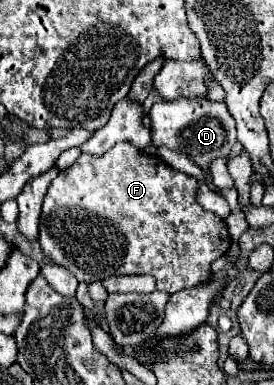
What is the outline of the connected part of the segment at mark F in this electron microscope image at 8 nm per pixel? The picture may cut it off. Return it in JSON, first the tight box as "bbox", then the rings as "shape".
{"bbox":[39,143,231,295],"shape":[[[117,143],[113,149],[109,149],[101,157],[89,155],[89,153],[81,155],[71,167],[67,167],[65,171],[61,171],[53,179],[51,187],[47,189],[45,203],[43,203],[41,227],[39,227],[39,243],[41,243],[45,259],[49,259],[49,261],[53,261],[53,263],[69,269],[77,277],[77,281],[83,281],[83,283],[103,281],[107,277],[113,277],[115,273],[117,275],[151,275],[157,281],[157,289],[163,289],[163,291],[167,291],[167,293],[173,295],[173,293],[177,293],[181,289],[195,287],[197,283],[199,285],[207,283],[209,277],[211,277],[211,263],[217,257],[221,257],[223,253],[229,251],[231,237],[229,237],[229,233],[225,235],[225,223],[217,215],[211,215],[209,211],[203,211],[203,207],[199,207],[199,203],[195,203],[195,179],[191,179],[189,175],[183,175],[181,171],[171,169],[159,157],[151,157],[151,155],[141,153],[139,149],[131,147],[131,143]]]}

